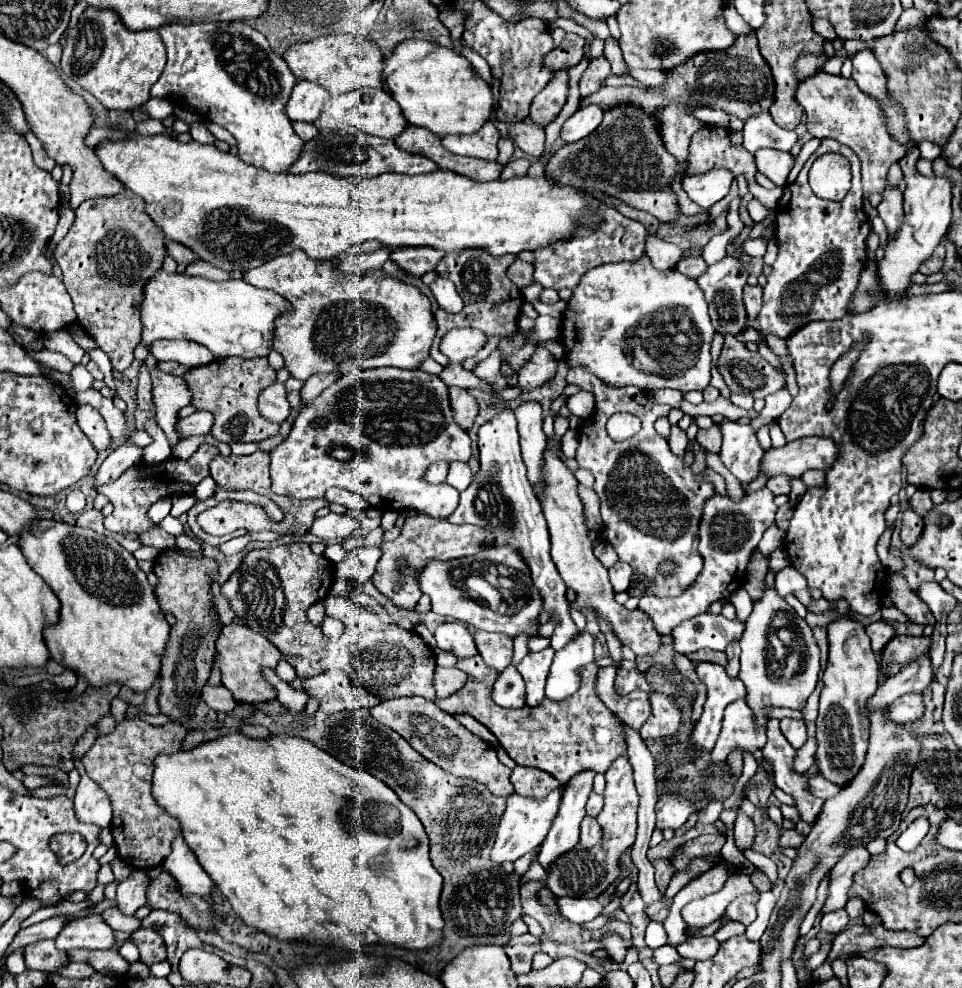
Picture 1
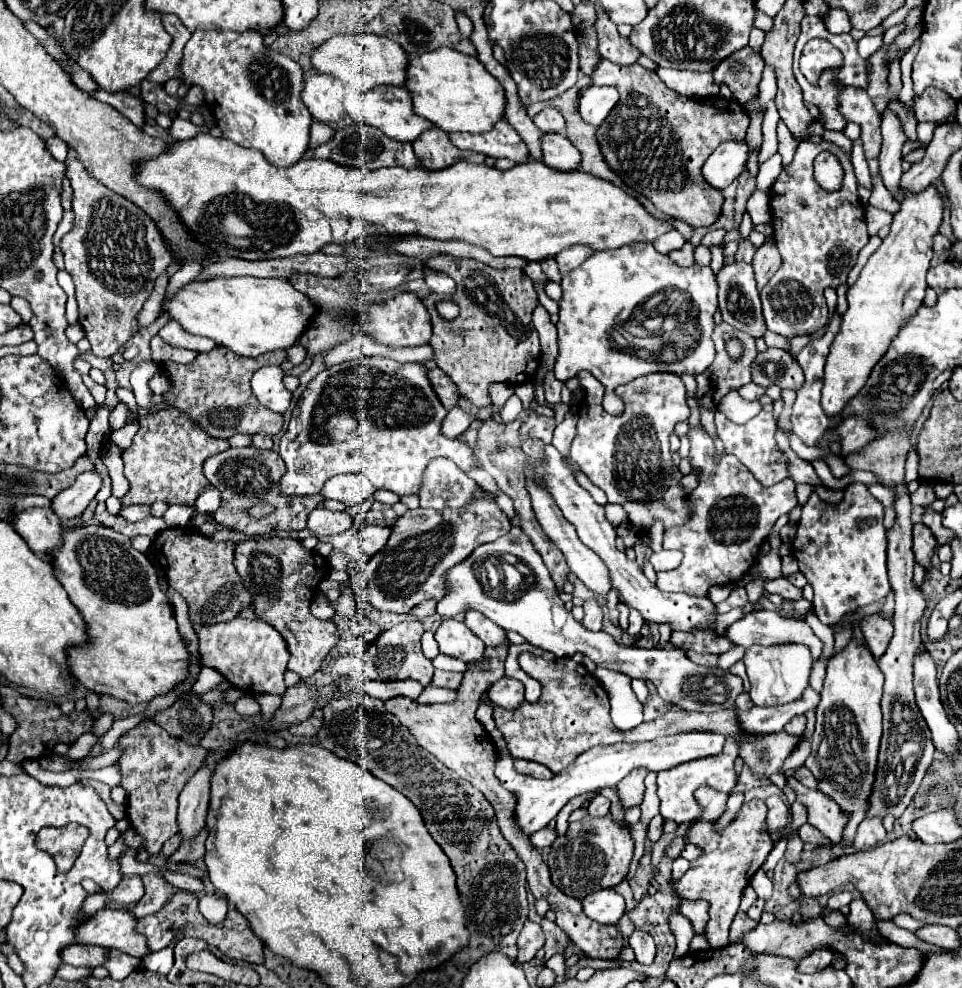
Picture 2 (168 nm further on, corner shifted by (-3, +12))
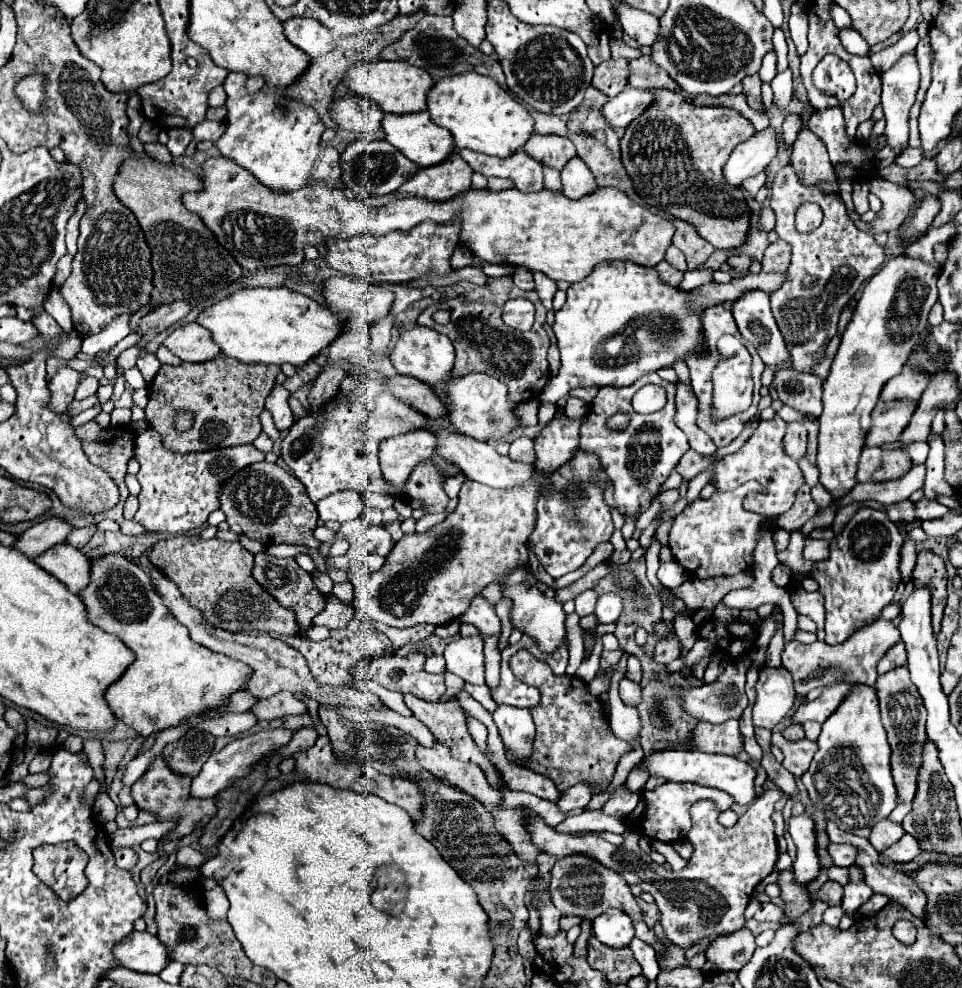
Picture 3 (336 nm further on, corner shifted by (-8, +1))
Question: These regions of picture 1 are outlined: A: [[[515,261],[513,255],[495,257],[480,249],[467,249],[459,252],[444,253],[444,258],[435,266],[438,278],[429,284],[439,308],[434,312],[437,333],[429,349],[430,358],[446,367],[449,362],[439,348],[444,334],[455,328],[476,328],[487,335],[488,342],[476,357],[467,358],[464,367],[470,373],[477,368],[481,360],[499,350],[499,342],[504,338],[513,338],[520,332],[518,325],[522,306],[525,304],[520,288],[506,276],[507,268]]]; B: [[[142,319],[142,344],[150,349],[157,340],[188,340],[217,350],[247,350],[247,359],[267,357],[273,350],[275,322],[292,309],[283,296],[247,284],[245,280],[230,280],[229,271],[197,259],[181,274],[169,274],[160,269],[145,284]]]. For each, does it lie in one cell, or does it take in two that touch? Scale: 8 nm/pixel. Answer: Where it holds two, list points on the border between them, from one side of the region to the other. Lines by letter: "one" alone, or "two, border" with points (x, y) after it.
A: two, border (438, 277), (446, 277), (462, 300), (461, 308), (455, 313), (440, 309)
B: two, border (182, 274), (207, 277), (214, 281), (228, 279)

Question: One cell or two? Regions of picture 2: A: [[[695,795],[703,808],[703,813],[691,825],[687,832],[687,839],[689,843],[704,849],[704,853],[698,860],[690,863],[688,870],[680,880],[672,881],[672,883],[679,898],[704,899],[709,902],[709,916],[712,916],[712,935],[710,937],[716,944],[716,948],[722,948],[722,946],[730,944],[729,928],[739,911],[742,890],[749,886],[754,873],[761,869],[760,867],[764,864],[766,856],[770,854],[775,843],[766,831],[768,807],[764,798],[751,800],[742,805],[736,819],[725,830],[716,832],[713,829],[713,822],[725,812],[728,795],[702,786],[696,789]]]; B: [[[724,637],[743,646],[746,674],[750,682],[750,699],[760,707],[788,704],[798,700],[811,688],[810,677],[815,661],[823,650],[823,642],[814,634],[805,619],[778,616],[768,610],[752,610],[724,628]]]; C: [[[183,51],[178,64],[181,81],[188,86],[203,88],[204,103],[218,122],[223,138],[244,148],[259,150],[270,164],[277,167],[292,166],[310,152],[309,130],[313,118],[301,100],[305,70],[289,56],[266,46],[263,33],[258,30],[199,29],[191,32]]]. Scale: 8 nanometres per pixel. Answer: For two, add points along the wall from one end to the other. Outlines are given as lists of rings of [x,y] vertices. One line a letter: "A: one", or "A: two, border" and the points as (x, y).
A: one
B: two, border (745, 649), (753, 644), (804, 643), (809, 647), (810, 653), (815, 660)
C: one

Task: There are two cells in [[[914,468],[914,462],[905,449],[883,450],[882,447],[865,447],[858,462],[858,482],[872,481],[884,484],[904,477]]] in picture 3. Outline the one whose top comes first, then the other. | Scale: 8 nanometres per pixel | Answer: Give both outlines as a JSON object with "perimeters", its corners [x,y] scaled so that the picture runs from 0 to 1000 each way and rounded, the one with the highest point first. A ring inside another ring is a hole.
{"perimeters":[[[[915,451],[896,454],[890,479],[892,488],[904,487],[907,478],[915,473],[915,464],[917,464],[918,459],[919,455]]],[[[941,454],[919,455],[915,464],[915,473],[907,478],[904,486],[914,490],[931,487],[940,483],[948,474],[950,474],[950,468]]]]}

